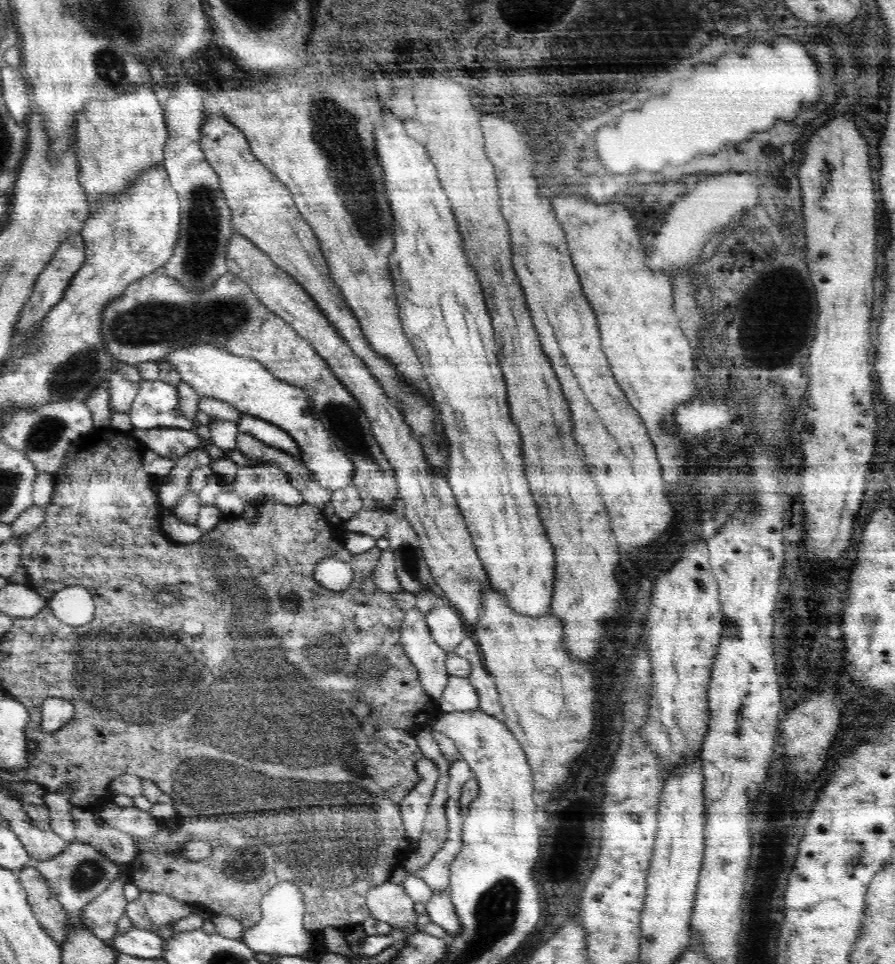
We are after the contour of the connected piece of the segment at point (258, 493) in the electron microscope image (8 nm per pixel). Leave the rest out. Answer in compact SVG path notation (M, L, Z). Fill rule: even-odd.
M268 464L238 466L234 492L243 500L272 500L285 505L304 504L302 493L297 490L279 469Z

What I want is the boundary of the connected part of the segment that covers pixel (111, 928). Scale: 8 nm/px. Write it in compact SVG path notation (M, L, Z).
M126 874L118 876L104 892L84 906L80 923L95 937L107 941L118 933L117 922L125 915L127 906L123 886L130 879Z

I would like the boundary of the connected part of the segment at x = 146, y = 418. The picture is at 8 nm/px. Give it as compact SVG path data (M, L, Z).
M143 380L131 404L129 415L133 427L151 429L158 427L178 427L195 430L194 422L187 422L178 409L176 386L158 380Z

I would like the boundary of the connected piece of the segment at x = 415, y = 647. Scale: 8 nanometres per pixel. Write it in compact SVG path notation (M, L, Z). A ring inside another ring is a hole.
M417 606L405 611L400 626L400 644L416 667L426 695L436 701L443 696L449 678L447 652L432 638L425 614Z

